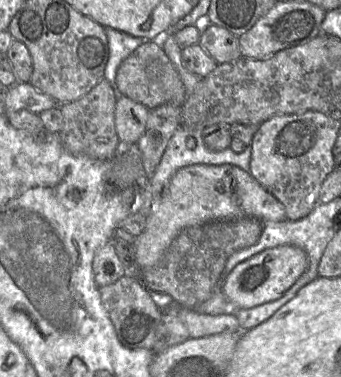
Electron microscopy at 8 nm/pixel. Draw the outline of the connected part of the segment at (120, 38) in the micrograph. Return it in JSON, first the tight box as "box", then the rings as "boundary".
{"box":[104,27,148,99],"boundary":[[[105,27],[105,33],[108,41],[109,57],[104,70],[104,78],[113,87],[117,99],[121,95],[115,81],[119,65],[139,45],[148,40],[141,37],[132,36],[110,27]]]}

